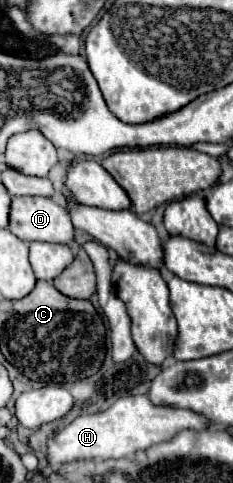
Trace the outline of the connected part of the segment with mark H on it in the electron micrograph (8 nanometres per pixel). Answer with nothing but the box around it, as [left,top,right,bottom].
[47,396,207,466]

